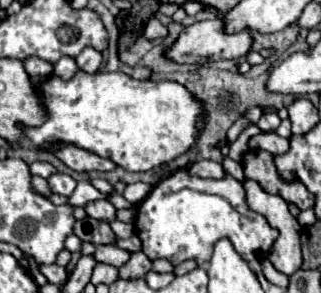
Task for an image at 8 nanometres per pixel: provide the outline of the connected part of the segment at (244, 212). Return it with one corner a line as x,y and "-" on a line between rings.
185,169
159,181
137,207
135,233
139,233
143,253
151,261
169,259
173,265
187,259
205,265
211,259
215,243
223,237
231,239
235,251
245,261
263,261
279,235
263,215
247,207
245,189
237,179
231,175
223,179
201,179
189,175

